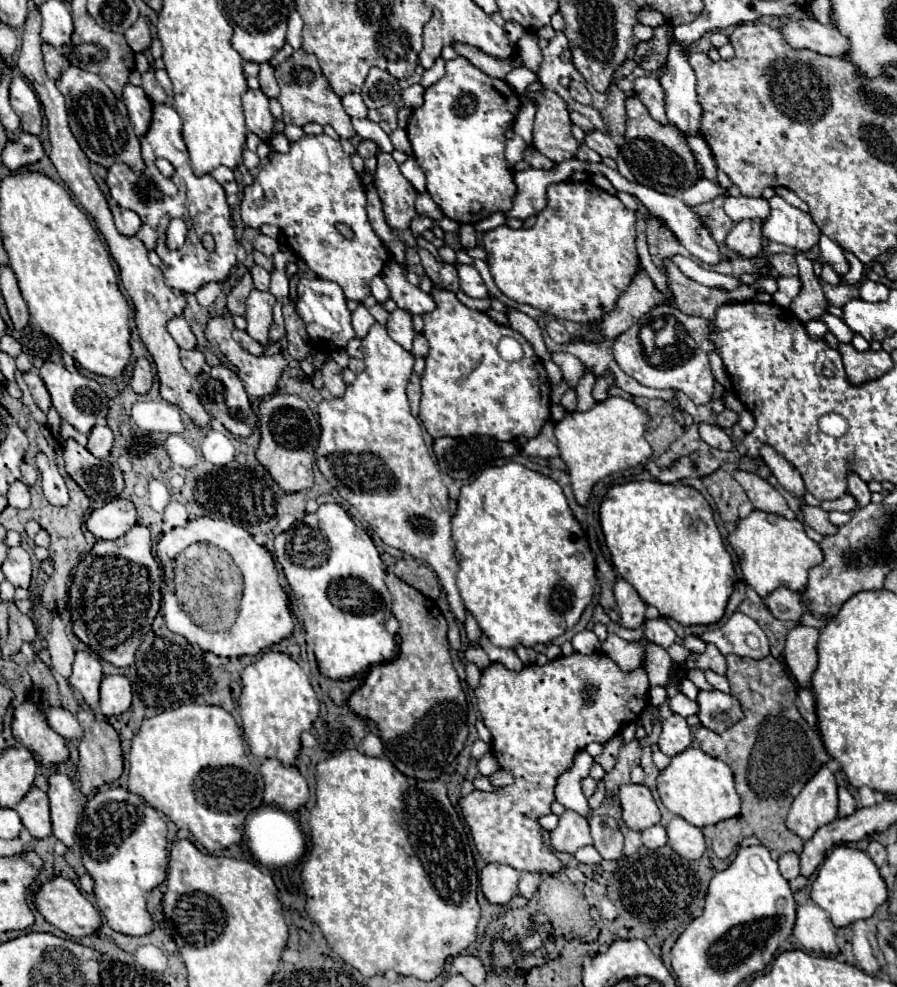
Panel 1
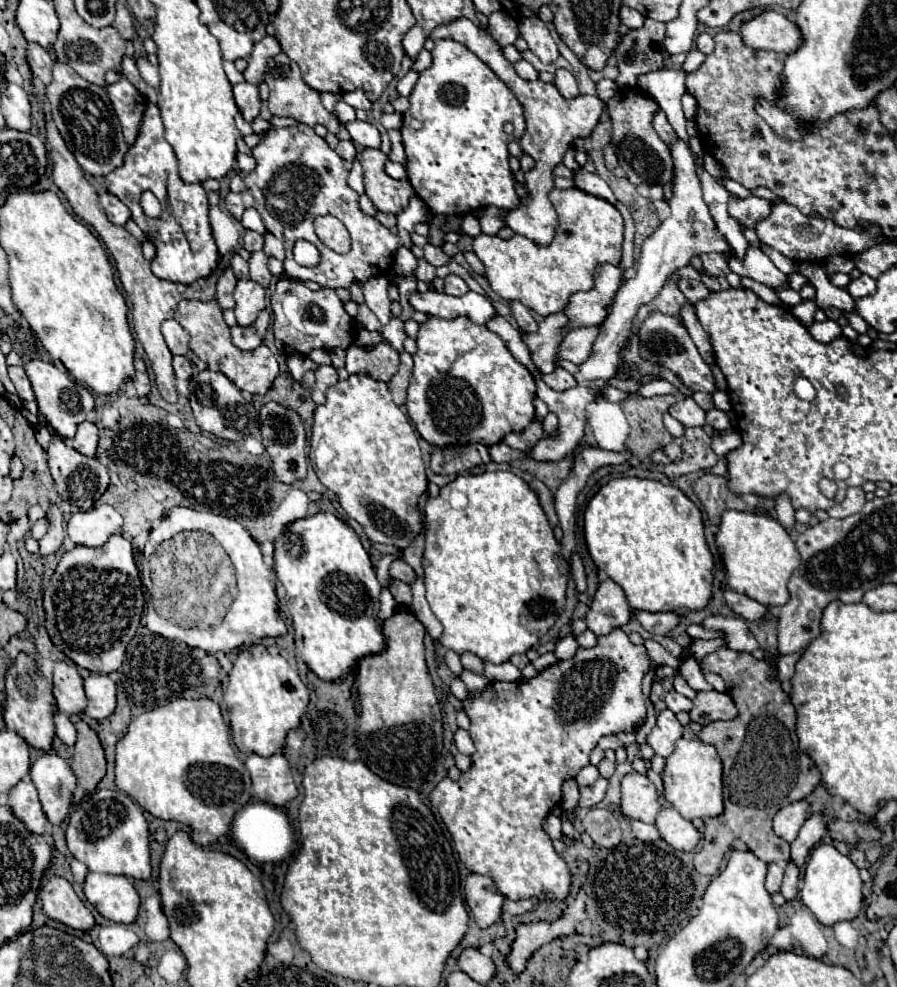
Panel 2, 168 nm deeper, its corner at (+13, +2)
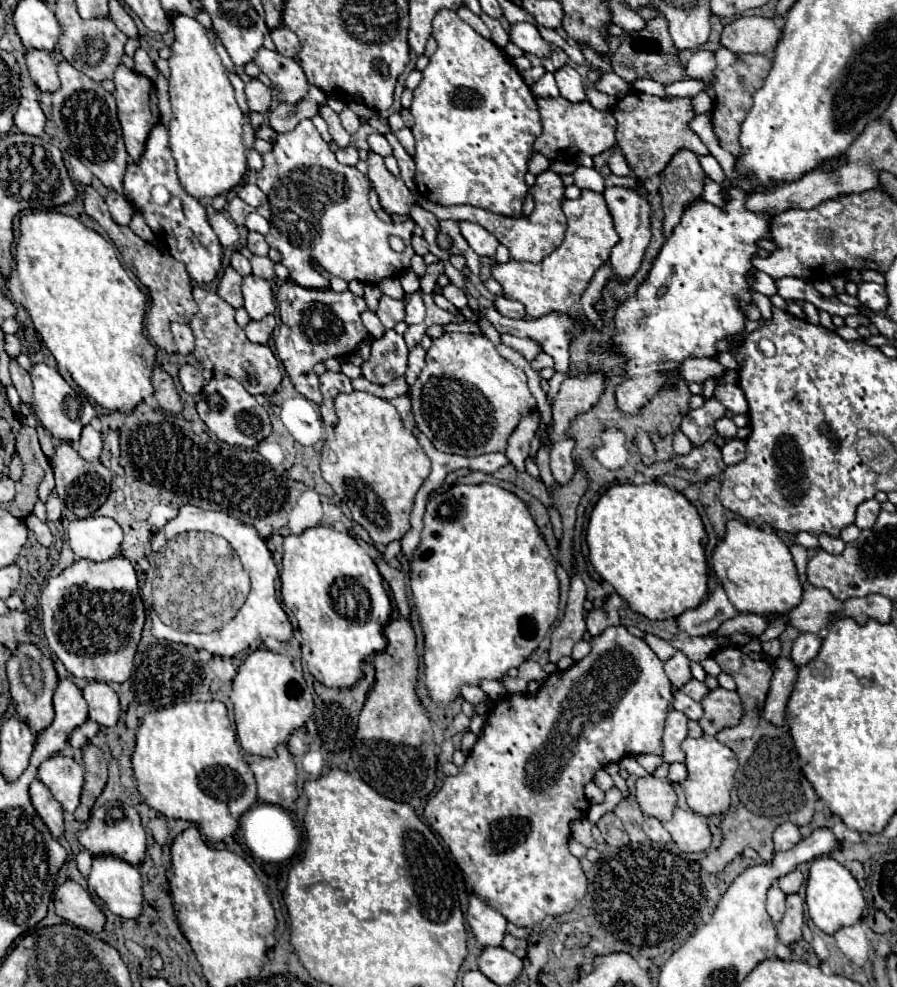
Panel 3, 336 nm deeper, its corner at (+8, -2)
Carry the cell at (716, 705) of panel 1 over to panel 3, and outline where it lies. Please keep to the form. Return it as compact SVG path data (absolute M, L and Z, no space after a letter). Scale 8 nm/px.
M724 688L712 690L702 700L704 716L698 720L706 736L716 736L724 728L732 728L742 718L742 702L738 692L730 692Z

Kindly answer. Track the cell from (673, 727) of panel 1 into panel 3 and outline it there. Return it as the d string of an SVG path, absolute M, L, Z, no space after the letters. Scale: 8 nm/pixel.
M670 710L668 712L668 718L666 718L666 726L664 726L664 738L662 738L662 744L664 744L664 762L672 764L672 762L684 762L684 752L680 748L682 740L688 736L688 718L676 710Z

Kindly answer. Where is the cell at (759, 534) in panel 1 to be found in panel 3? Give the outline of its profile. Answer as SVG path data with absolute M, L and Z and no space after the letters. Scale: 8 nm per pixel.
M738 520L726 524L726 536L712 552L712 566L738 612L758 616L788 614L800 604L802 584L788 546L774 530L762 530Z

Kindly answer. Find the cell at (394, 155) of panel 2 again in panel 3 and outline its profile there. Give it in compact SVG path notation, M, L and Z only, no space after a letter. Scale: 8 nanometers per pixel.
M402 128L402 130L398 130L398 132L396 132L396 138L398 138L400 144L404 146L404 150L412 156L412 154L414 154L414 136L412 136L410 128Z

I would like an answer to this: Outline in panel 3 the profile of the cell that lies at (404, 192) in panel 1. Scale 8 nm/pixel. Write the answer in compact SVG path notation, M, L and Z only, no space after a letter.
M368 154L368 178L380 198L382 208L388 214L410 214L410 208L418 198L406 188L406 184L398 176L392 176L388 172L380 154Z

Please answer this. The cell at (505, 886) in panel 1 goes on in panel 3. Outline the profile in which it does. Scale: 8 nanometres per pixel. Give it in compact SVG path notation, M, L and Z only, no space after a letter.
M470 894L470 906L468 906L466 920L480 946L488 948L488 946L502 944L502 938L506 934L506 924L508 924L506 918L474 894Z

